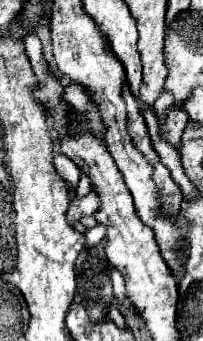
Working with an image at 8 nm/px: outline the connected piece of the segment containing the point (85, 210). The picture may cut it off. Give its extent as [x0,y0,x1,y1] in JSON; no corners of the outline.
[66,187,100,223]

